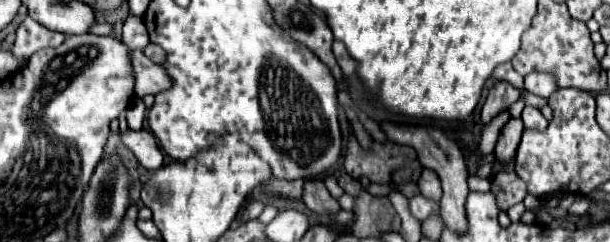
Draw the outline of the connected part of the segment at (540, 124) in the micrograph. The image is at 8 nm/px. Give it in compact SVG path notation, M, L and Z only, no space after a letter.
M525 107L521 117L525 123L525 129L531 129L531 131L545 131L549 125L549 121L543 117L543 113L537 107Z

